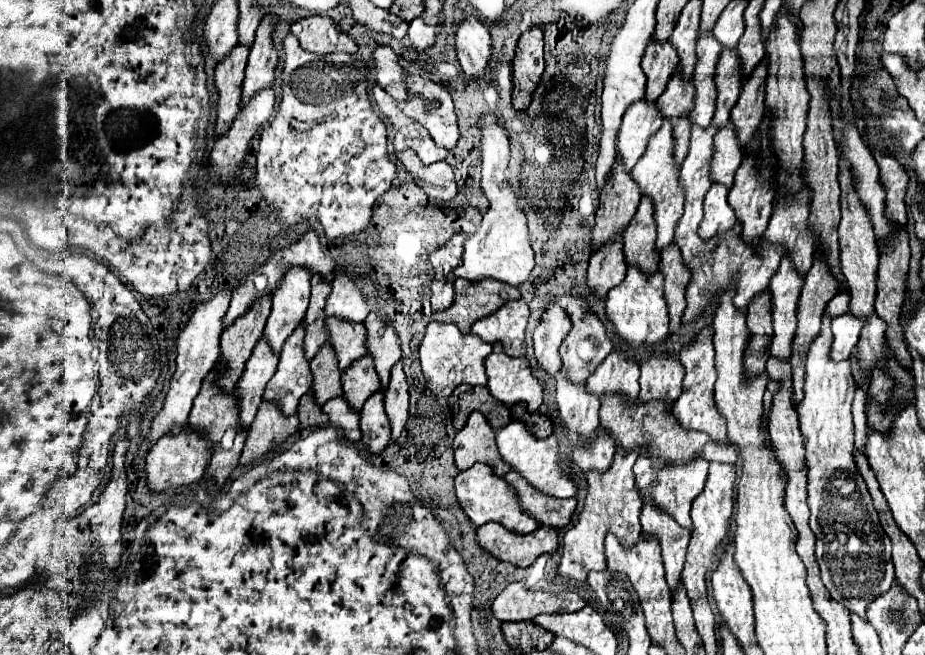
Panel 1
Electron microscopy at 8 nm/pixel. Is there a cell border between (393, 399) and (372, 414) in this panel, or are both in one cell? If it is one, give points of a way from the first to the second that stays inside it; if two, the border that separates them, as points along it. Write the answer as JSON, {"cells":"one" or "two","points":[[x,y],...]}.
{"cells":"two","points":[[383,394],[383,410],[385,410],[387,418],[390,420],[391,442]]}

